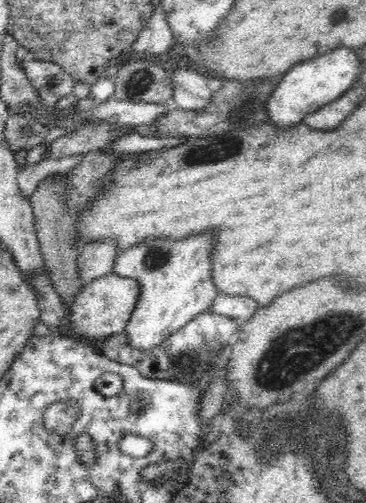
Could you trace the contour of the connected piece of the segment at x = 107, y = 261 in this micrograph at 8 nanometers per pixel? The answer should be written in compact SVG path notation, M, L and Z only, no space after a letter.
M105 239L105 241L93 241L87 243L81 257L78 257L77 267L81 283L91 283L104 274L109 274L114 266L117 251L115 251L116 241Z

